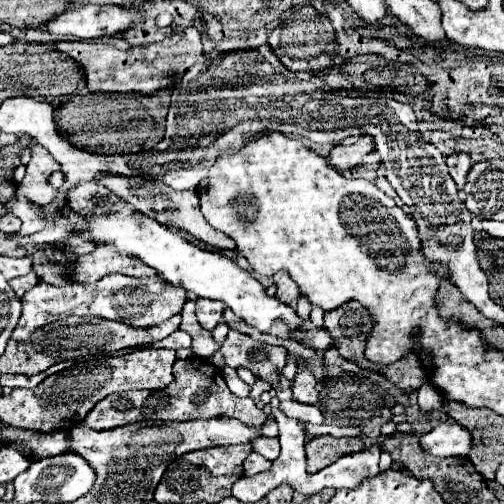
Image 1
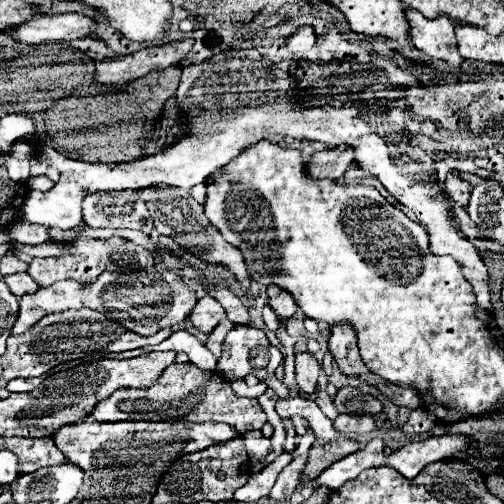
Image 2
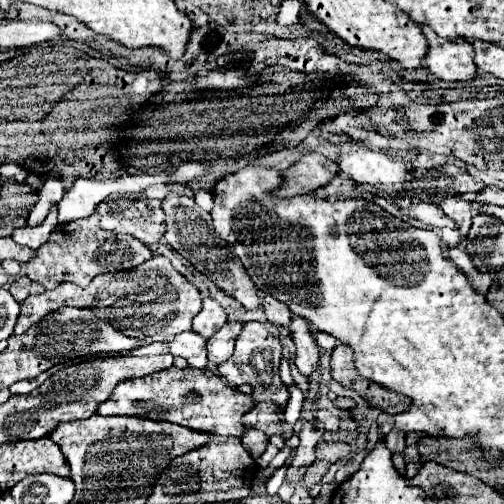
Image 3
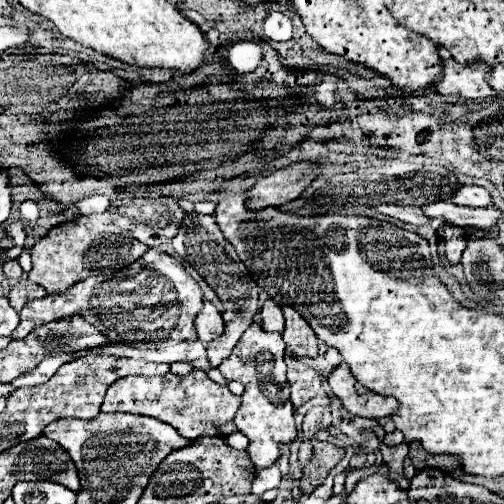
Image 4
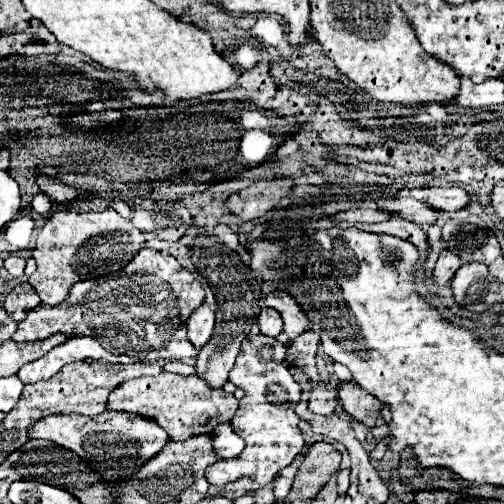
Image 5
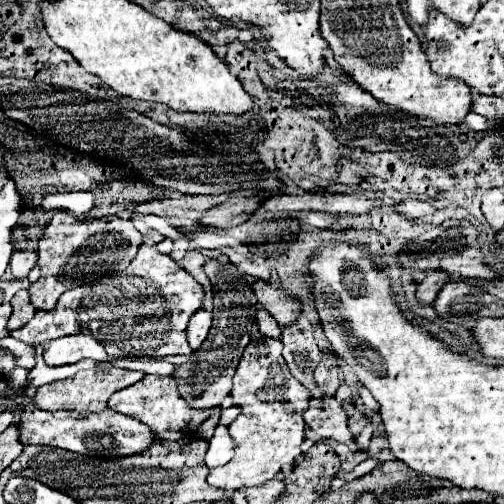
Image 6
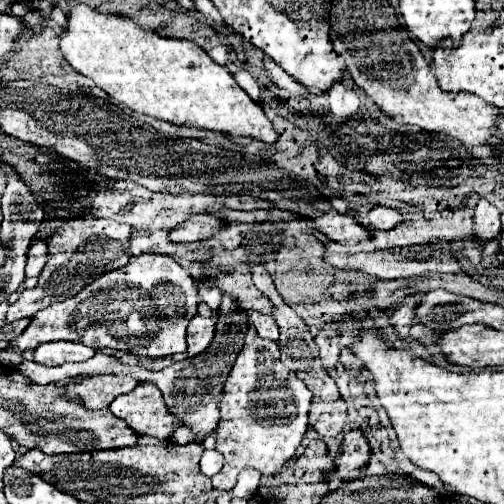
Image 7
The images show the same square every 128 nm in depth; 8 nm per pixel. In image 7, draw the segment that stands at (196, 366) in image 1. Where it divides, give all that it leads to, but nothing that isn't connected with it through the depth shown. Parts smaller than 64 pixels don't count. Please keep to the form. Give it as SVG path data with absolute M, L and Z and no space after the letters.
M138 384L130 394L118 396L110 410L122 418L134 432L148 434L158 440L170 438L172 430L180 426L168 408L164 408L164 398L156 384Z

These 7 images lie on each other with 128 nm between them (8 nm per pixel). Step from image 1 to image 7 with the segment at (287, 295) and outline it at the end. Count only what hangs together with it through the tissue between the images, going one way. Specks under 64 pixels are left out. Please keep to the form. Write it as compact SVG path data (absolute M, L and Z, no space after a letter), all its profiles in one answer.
M250 312L248 322L258 330L260 338L266 340L278 340L278 324L272 314L260 314L260 312Z

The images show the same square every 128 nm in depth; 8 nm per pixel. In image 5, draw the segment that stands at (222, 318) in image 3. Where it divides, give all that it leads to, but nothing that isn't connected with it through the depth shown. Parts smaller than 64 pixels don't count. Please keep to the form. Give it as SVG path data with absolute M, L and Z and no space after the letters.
M202 304L200 308L196 308L196 312L192 312L192 316L186 322L188 328L188 340L194 344L196 350L200 350L212 336L212 328L214 328L214 312Z

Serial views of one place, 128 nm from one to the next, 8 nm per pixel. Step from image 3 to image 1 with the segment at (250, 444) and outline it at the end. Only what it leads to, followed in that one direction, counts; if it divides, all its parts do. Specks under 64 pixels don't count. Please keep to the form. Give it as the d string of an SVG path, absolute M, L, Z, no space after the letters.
M258 436L258 438L254 438L250 444L252 444L252 450L254 450L254 452L262 454L262 456L268 458L268 460L276 460L278 454L280 454L280 444L278 444L276 438Z

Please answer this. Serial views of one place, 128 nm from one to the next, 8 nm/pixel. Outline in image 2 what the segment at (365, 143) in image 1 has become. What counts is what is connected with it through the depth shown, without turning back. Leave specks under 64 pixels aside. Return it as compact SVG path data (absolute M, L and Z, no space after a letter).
M334 148L316 152L306 162L306 172L312 180L338 180L352 164L352 148Z

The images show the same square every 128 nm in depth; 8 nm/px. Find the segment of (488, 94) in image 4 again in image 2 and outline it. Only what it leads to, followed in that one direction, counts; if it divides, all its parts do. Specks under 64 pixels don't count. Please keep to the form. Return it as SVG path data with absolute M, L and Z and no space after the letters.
M406 10L406 16L410 22L410 40L414 48L422 50L430 58L444 60L452 70L458 70L462 66L464 58L458 54L458 42L452 20L442 16L440 20L428 20L412 10Z

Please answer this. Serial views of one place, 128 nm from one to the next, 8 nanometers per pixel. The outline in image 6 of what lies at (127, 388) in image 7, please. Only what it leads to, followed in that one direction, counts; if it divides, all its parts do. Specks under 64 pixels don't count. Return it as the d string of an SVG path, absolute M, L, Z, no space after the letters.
M110 364L106 366L94 366L90 370L80 370L76 372L72 378L66 380L58 380L52 384L46 384L42 388L38 388L34 402L38 404L38 408L48 410L48 412L56 412L56 410L76 410L76 412L100 412L106 408L108 398L118 392L124 390L132 384L136 384L138 380L144 378L144 372L132 372L132 370L120 370L114 368Z

